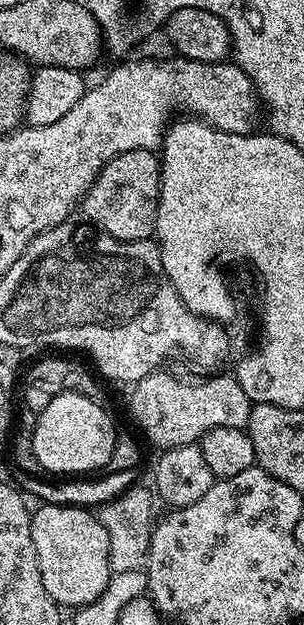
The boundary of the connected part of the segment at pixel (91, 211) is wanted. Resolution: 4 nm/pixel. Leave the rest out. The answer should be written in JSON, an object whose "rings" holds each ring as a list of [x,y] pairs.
{"rings":[[[133,150],[116,156],[107,164],[97,176],[94,183],[88,188],[80,203],[82,214],[89,225],[103,230],[113,238],[119,238],[125,242],[141,242],[149,239],[155,233],[154,217],[158,214],[158,197],[162,187],[162,163],[159,155],[153,150]]]}

